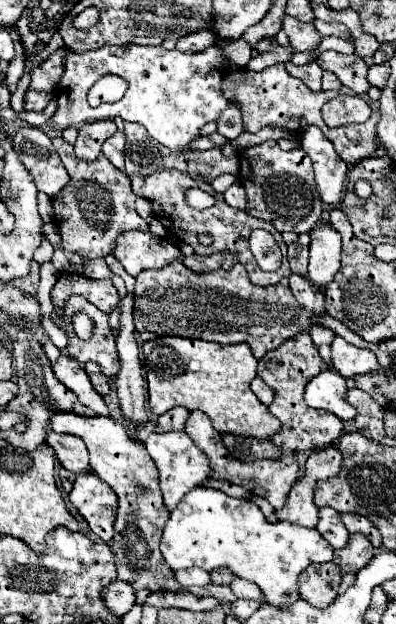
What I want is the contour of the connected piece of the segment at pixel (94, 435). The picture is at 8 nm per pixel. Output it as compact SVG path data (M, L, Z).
M58 411L54 413L54 417L48 419L52 425L52 431L56 433L70 433L80 437L88 451L90 451L90 465L96 471L96 475L106 481L114 493L118 495L118 515L116 515L116 523L114 523L114 539L110 541L112 553L116 557L116 569L118 569L118 577L130 581L130 585L134 585L134 589L148 589L148 591L164 591L160 581L176 581L174 579L174 571L162 561L160 555L160 539L162 539L162 529L168 521L168 509L162 503L162 495L158 489L158 471L154 461L148 457L146 449L142 443L134 441L128 437L126 429L122 423L114 421L112 417L80 417L76 413L68 413L68 411Z

